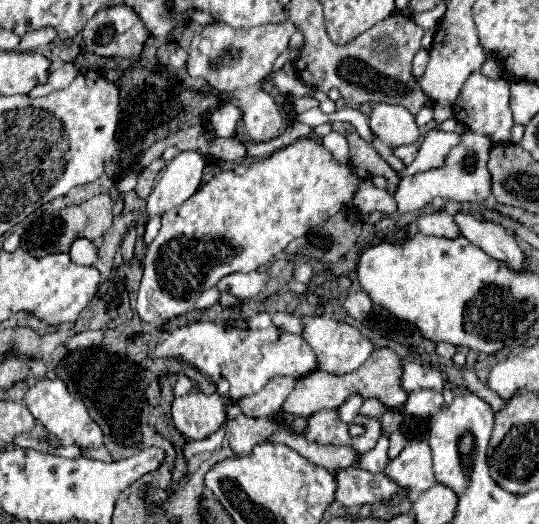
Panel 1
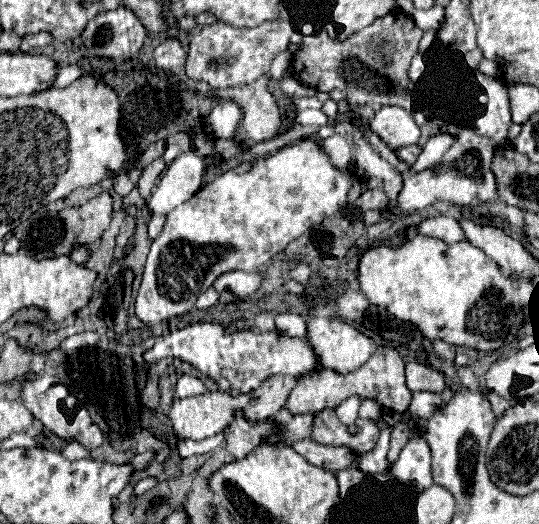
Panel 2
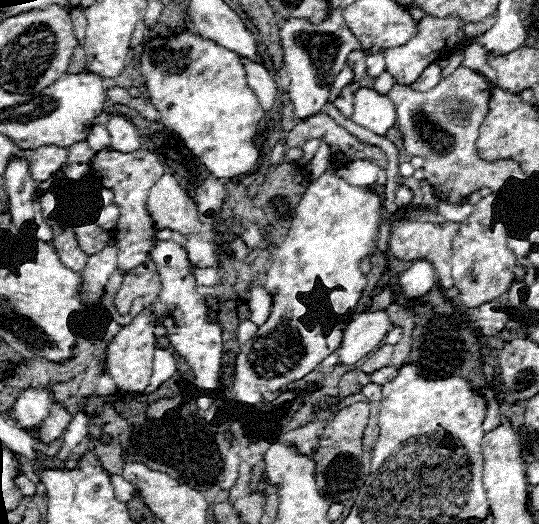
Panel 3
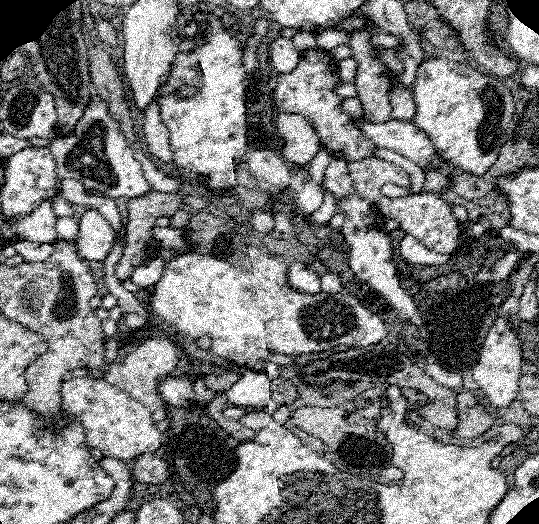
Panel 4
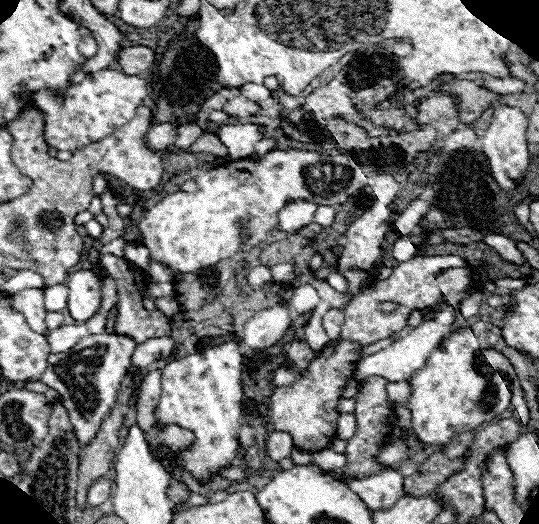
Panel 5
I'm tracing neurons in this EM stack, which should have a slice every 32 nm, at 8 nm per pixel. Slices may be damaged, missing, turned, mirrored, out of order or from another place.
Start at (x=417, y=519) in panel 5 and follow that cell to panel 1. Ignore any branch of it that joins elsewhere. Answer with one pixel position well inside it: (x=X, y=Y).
(x=436, y=507)

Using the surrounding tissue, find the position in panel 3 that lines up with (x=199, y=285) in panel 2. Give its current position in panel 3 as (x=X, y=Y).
(x=260, y=336)

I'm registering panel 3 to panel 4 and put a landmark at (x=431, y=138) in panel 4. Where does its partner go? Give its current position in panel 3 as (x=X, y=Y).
(x=73, y=295)

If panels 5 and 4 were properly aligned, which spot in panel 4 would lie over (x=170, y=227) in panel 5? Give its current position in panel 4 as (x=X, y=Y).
(x=183, y=301)

